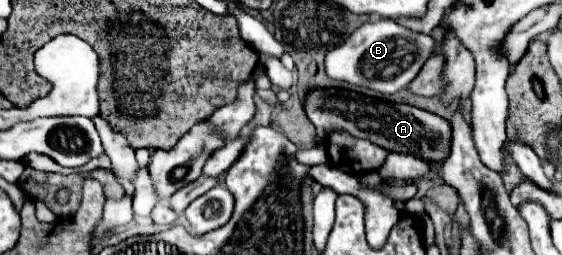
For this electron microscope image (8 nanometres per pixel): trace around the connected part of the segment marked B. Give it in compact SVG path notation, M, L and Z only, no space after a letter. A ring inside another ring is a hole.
M378 18L358 26L342 46L332 48L326 54L326 72L330 78L342 82L372 88L380 94L394 94L416 78L424 62L432 56L434 48L436 40L432 36L412 32L396 20Z

